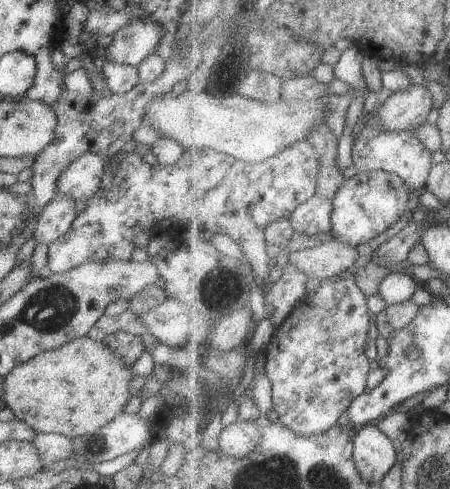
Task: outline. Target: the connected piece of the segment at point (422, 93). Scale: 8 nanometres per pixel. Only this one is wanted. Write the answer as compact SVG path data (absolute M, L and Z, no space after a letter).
M426 84L412 85L408 90L393 93L380 106L381 123L391 131L416 129L428 123L434 110L434 94Z

